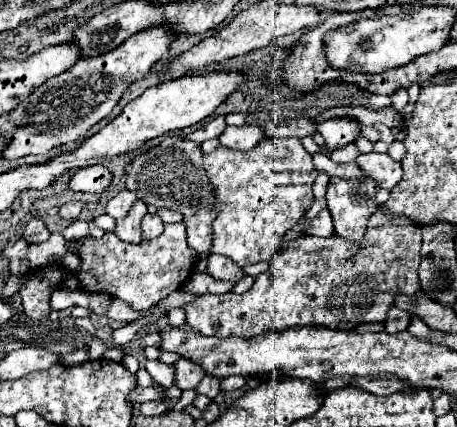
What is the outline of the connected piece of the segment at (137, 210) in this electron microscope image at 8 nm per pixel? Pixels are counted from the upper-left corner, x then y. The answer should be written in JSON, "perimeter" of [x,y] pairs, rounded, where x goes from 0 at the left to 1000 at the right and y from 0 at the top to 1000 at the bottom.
{"perimeter":[[[295,471],[287,494],[269,508],[256,513],[256,532],[252,532],[252,550],[269,564],[282,569],[304,569],[309,564],[309,536],[304,536],[304,518],[313,513],[313,504],[322,499],[322,480],[313,471]]]}

